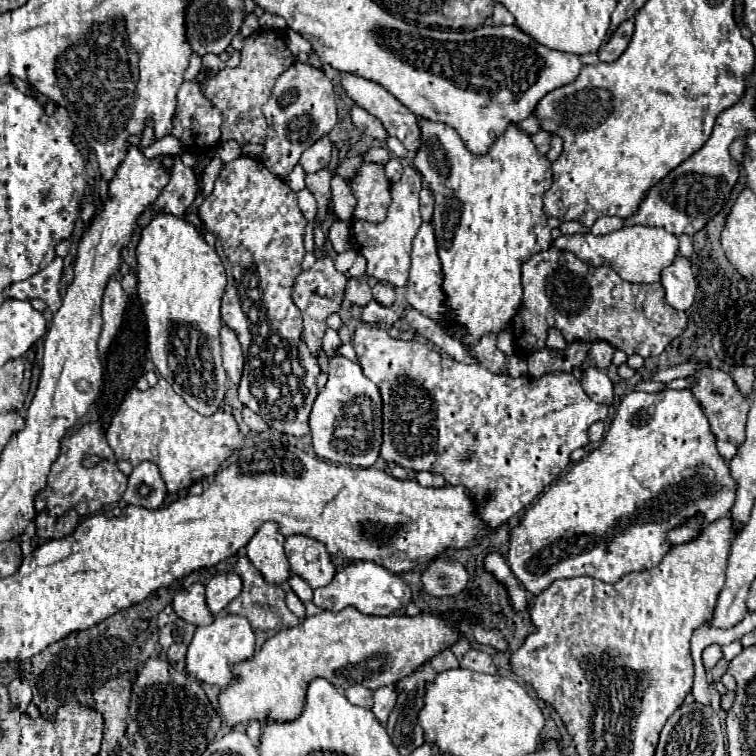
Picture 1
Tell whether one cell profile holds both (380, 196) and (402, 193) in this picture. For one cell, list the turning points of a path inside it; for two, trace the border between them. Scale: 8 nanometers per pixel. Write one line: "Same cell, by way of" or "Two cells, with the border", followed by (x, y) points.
Two cells, with the border (352, 222), (361, 220), (368, 221), (369, 223), (374, 224), (382, 223), (385, 220), (385, 217), (387, 216), (387, 211), (392, 201), (392, 182)

